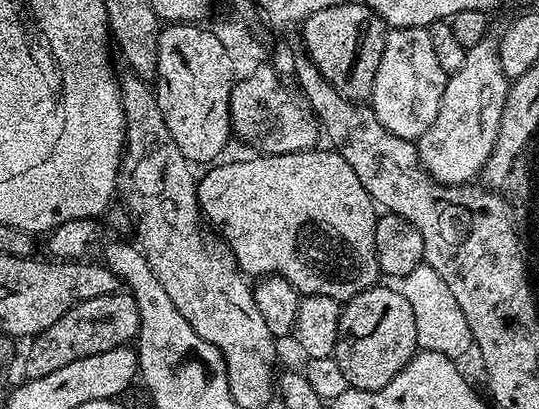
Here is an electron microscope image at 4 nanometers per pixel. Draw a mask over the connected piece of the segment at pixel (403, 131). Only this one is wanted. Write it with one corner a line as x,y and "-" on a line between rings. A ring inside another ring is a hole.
392,27
385,37
385,50
381,53
381,65
377,65
369,106
389,133
399,139
418,141
429,125
433,125
441,109
441,97
448,78
447,71
441,69
441,61
437,61
427,28

